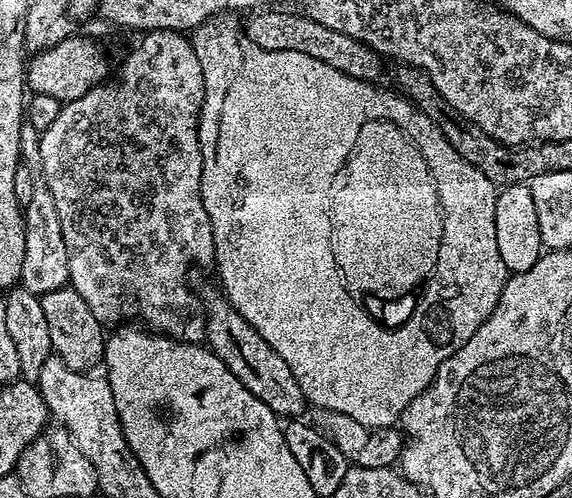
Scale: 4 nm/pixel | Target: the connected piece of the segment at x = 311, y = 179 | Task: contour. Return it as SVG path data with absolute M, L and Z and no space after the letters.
M228 17L209 19L195 28L194 34L191 36L192 48L198 57L198 65L202 65L202 81L204 82L204 100L200 106L200 124L198 125L198 141L202 153L200 192L202 193L202 205L206 205L206 217L210 219L212 226L212 237L216 250L215 267L217 266L216 271L220 274L220 283L224 286L225 292L223 291L223 294L232 307L238 309L238 313L242 313L242 317L246 317L246 321L250 321L250 325L254 325L254 329L258 329L258 333L262 333L262 337L272 346L274 353L278 353L278 357L282 357L282 361L286 361L286 365L290 365L290 373L294 373L294 381L298 381L305 400L313 408L334 413L346 413L346 417L354 417L354 421L358 421L362 425L393 426L408 410L410 401L414 401L414 397L422 394L432 383L442 361L446 361L446 357L458 353L458 349L462 349L462 345L466 345L466 341L470 341L470 337L474 337L476 330L488 320L490 313L496 308L496 302L506 281L510 277L502 257L498 257L498 249L496 248L494 205L496 204L497 184L491 183L485 175L478 173L478 169L474 169L474 165L470 165L470 161L466 161L466 157L462 157L462 153L458 153L458 149L454 149L454 145L450 145L450 141L446 141L446 137L442 137L442 129L438 129L438 125L434 125L434 121L430 121L430 117L426 117L426 113L422 113L417 107L408 111L408 106L412 102L404 98L400 102L400 111L392 111L392 120L399 128L408 127L408 136L414 142L420 143L422 150L424 150L424 155L430 165L429 173L439 188L440 211L444 214L444 228L438 249L436 269L427 280L426 286L419 292L421 295L420 300L416 303L416 308L409 313L408 320L401 327L396 327L391 331L383 322L377 321L376 331L368 331L368 323L373 319L373 316L368 314L365 319L360 319L360 331L344 331L344 325L352 325L352 323L344 323L342 319L338 319L336 309L330 309L330 305L320 305L316 299L314 287L328 287L328 275L336 275L336 271L333 271L332 256L329 255L327 200L324 191L331 167L341 164L345 152L348 152L348 148L352 146L359 125L365 121L365 119L360 119L360 115L356 115L356 99L352 99L352 95L356 95L356 91L352 91L352 87L356 87L359 79L348 77L346 74L338 72L338 69L330 69L330 65L326 65L322 61L314 61L314 57L306 57L306 53L258 49L258 45L254 45L248 40L237 24L235 27L230 20L224 18Z

